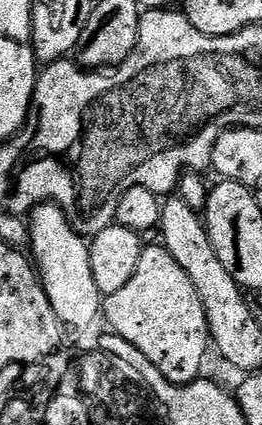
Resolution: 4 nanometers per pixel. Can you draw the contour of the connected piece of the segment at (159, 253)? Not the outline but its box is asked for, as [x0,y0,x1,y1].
[105,245,209,386]

